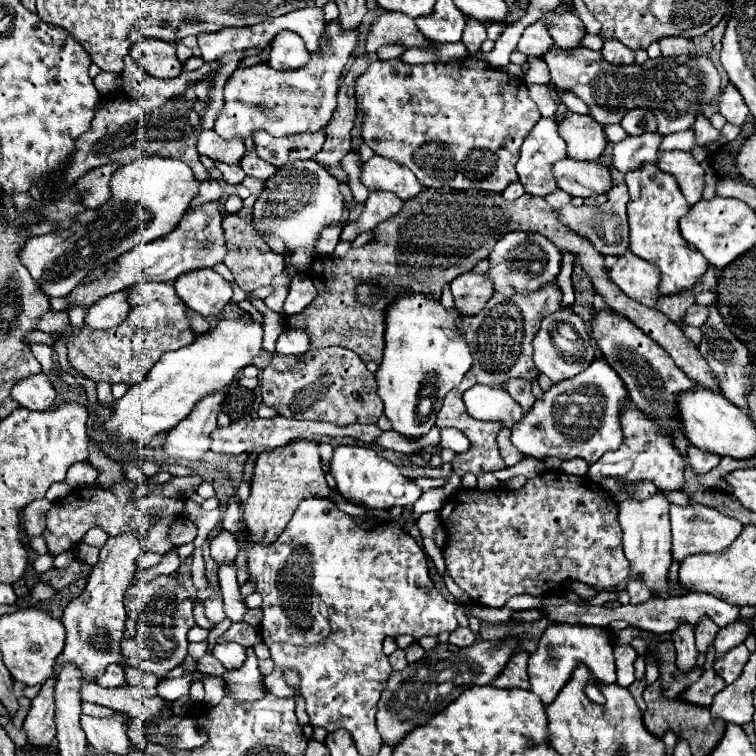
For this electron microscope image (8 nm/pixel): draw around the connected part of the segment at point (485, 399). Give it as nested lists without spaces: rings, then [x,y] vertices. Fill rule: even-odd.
[[[476,384],[464,394],[464,404],[476,420],[500,422],[504,428],[512,428],[522,418],[522,406],[502,388]]]

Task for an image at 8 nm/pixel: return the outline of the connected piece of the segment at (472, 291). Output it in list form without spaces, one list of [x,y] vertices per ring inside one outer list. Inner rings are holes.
[[[474,272],[460,274],[458,278],[452,280],[450,288],[454,294],[454,304],[466,316],[478,314],[494,294],[492,278],[488,274],[474,274]]]

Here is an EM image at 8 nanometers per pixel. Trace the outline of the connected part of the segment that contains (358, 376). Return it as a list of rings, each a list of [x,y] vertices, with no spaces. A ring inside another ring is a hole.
[[[328,346],[308,350],[296,356],[272,356],[260,374],[262,404],[274,408],[280,416],[296,420],[322,420],[338,426],[376,424],[382,416],[382,400],[374,388],[374,374],[352,350]]]

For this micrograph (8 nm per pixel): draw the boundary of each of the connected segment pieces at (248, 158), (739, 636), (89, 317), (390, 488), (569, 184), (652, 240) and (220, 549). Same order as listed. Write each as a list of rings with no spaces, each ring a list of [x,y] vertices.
[[[256,152],[246,154],[246,156],[242,158],[240,166],[242,166],[242,170],[244,170],[248,176],[254,176],[254,178],[260,178],[260,180],[268,180],[268,178],[274,176],[274,172],[276,172],[276,168],[274,168],[272,164],[268,164],[266,160],[258,158]]]
[[[738,620],[738,622],[732,622],[728,626],[722,626],[716,634],[716,640],[714,640],[714,646],[716,646],[716,658],[722,656],[724,652],[728,652],[730,648],[734,648],[736,644],[744,642],[744,638],[750,634],[750,620]]]
[[[128,290],[116,292],[92,304],[86,314],[86,326],[90,330],[108,330],[110,326],[118,326],[128,316],[128,310],[130,310],[126,294]]]
[[[336,446],[330,460],[330,474],[336,478],[336,488],[346,500],[366,508],[410,508],[422,494],[422,490],[412,480],[400,474],[396,464],[364,446]]]
[[[566,158],[554,164],[554,176],[558,180],[558,188],[580,198],[608,194],[614,186],[610,168],[600,162],[576,162]]]
[[[646,162],[640,168],[626,172],[626,184],[630,190],[628,200],[628,222],[630,222],[630,252],[654,262],[660,268],[662,294],[674,294],[678,290],[692,288],[698,278],[706,272],[706,258],[680,234],[678,222],[688,214],[690,206],[680,192],[676,178],[662,172],[656,162]]]
[[[220,530],[220,534],[214,536],[210,542],[210,556],[218,564],[224,564],[224,562],[234,562],[236,554],[238,554],[236,536],[228,530]]]

